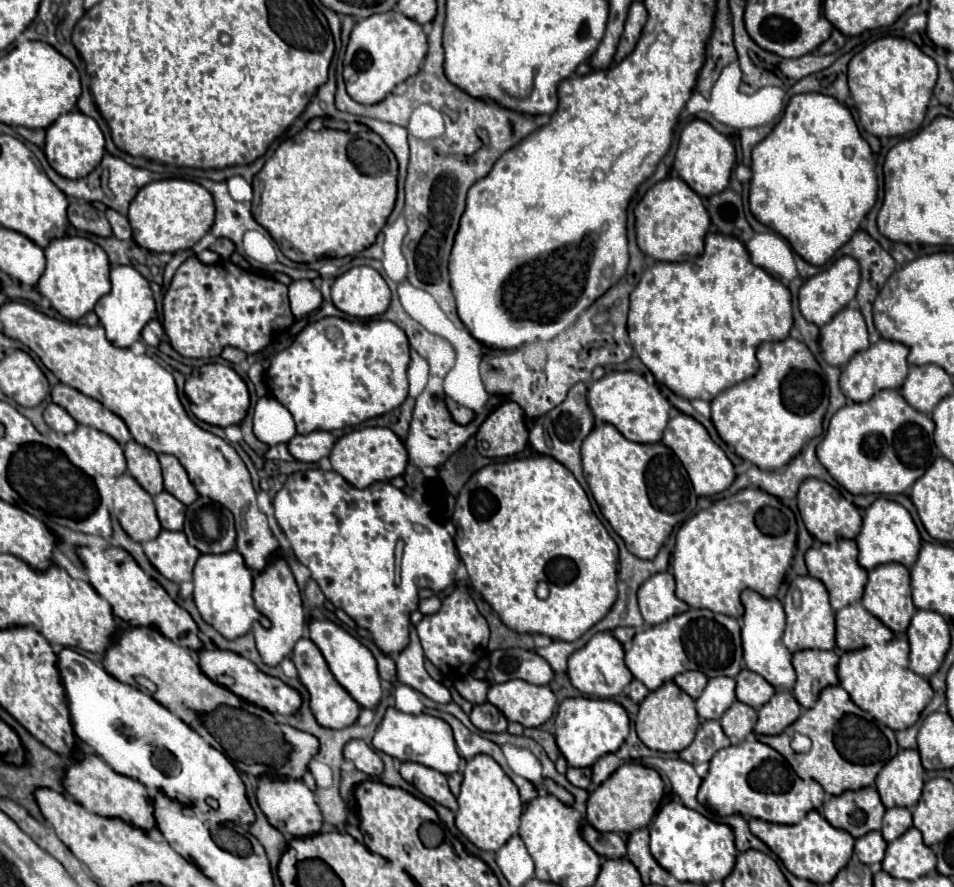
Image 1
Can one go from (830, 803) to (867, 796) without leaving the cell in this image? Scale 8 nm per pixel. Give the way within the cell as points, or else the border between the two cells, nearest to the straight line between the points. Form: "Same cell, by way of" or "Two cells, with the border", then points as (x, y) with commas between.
Same cell, by way of (845, 796)

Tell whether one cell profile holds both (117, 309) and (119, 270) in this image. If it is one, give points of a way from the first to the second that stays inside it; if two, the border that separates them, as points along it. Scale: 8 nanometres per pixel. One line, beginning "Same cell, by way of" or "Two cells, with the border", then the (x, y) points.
Same cell, by way of (126, 301)

